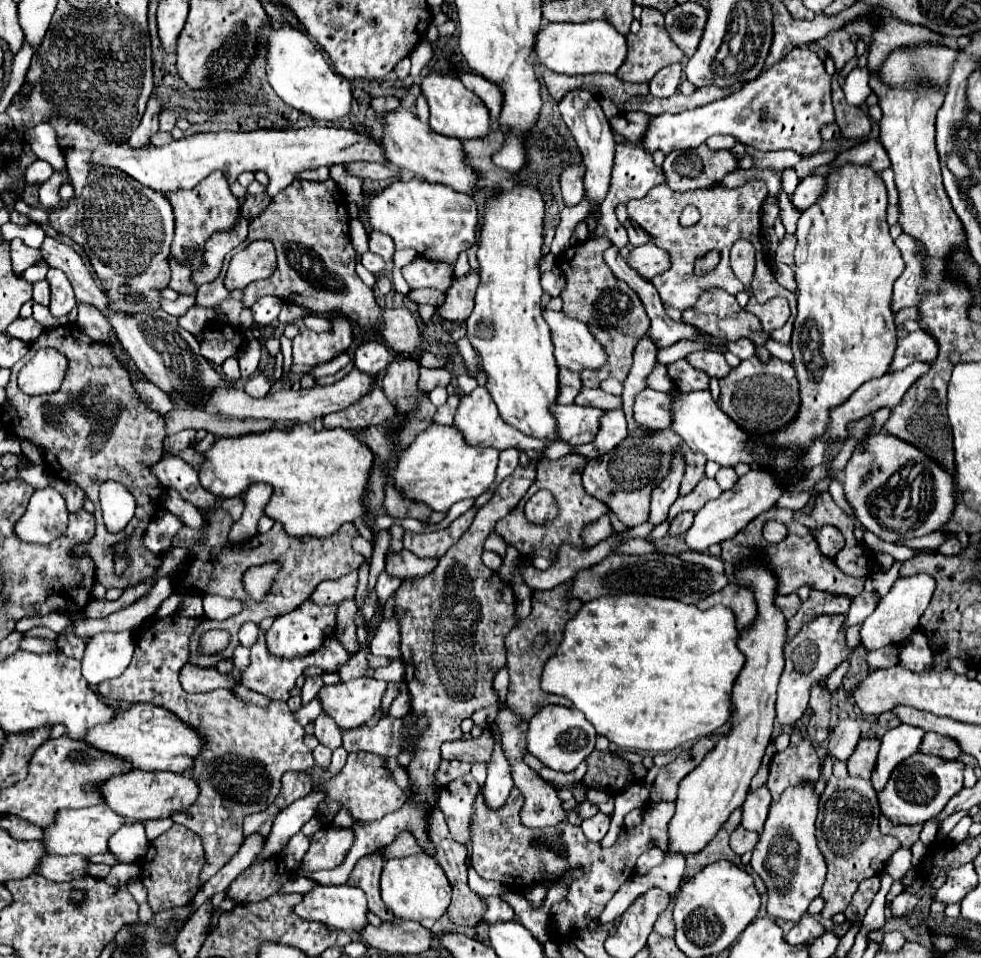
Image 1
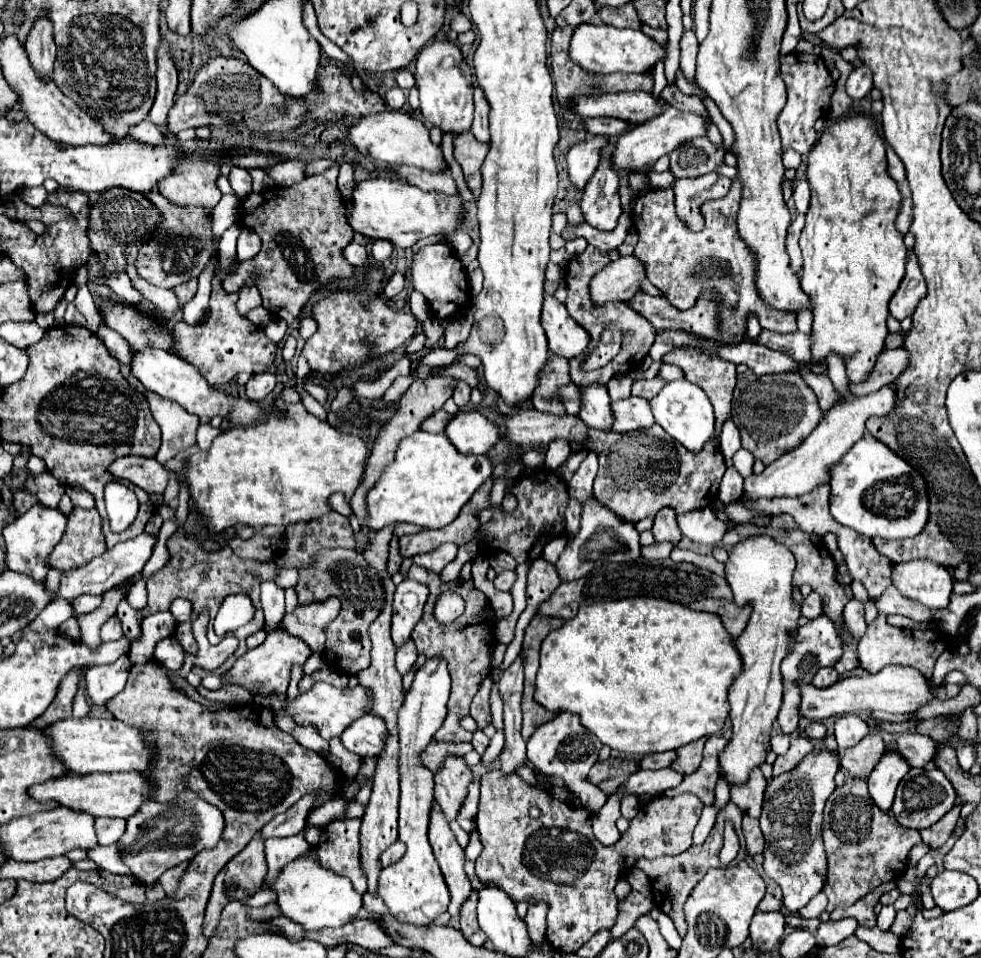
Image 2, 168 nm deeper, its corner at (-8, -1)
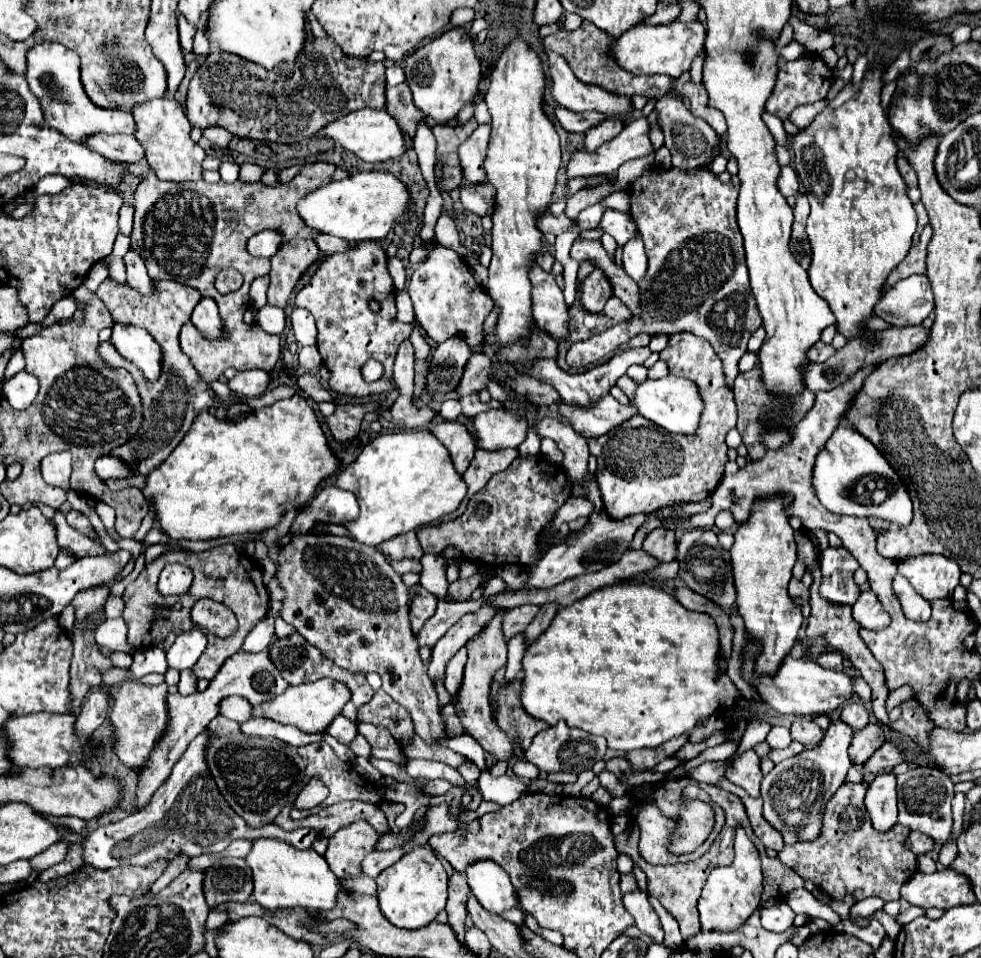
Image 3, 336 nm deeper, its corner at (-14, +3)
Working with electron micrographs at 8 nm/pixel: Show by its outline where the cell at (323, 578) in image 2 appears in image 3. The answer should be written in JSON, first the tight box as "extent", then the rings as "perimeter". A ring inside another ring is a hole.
{"extent":[276,535,448,745],"perimeter":[[[300,535],[298,539],[294,539],[292,543],[284,545],[282,553],[280,553],[280,565],[278,565],[278,571],[276,575],[280,577],[280,585],[284,585],[286,589],[286,599],[282,601],[284,607],[282,607],[282,619],[290,625],[296,627],[296,631],[314,647],[320,649],[320,653],[328,659],[332,659],[338,667],[350,671],[350,673],[378,673],[382,677],[382,689],[394,699],[398,701],[402,707],[406,707],[412,715],[412,721],[414,721],[414,729],[416,729],[416,735],[422,737],[428,745],[440,745],[444,739],[448,739],[446,731],[444,731],[444,721],[442,721],[442,715],[440,715],[440,707],[438,707],[438,695],[434,691],[434,683],[430,681],[428,673],[426,673],[426,665],[422,663],[420,659],[420,653],[418,653],[418,643],[416,643],[416,637],[414,633],[410,631],[410,619],[408,619],[408,611],[410,611],[410,603],[408,603],[408,587],[402,583],[400,575],[392,569],[392,565],[388,563],[388,559],[378,553],[374,547],[368,547],[368,545],[360,545],[352,539],[346,539],[346,537],[336,537],[336,535]]]}

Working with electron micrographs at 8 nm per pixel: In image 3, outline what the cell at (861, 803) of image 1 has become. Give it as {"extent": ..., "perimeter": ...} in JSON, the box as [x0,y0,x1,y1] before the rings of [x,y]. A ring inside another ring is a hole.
{"extent":[778,783,918,901],"perimeter":[[[844,783],[828,801],[824,811],[824,827],[816,841],[804,841],[796,847],[784,847],[778,853],[778,859],[784,861],[784,865],[792,867],[802,879],[812,881],[820,891],[828,893],[832,899],[842,901],[846,895],[852,895],[856,901],[862,901],[866,897],[880,897],[884,901],[896,901],[900,899],[900,887],[918,871],[916,853],[906,847],[906,839],[910,835],[908,827],[894,825],[890,831],[876,831],[872,827],[870,815],[864,805],[868,783]]]}

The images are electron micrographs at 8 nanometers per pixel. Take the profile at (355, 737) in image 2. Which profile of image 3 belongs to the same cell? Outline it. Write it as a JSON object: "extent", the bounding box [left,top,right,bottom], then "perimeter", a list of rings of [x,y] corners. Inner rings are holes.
{"extent":[326,715,358,743],"perimeter":[[[338,715],[326,733],[336,737],[340,743],[352,743],[358,735],[358,721],[350,721],[348,717]]]}

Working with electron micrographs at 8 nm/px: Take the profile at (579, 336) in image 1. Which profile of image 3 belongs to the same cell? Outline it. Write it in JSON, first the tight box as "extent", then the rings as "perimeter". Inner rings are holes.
{"extent":[530,265,570,341],"perimeter":[[[538,265],[532,267],[530,279],[536,327],[552,335],[556,341],[564,341],[570,335],[570,319],[562,289],[556,285],[554,275],[542,271]]]}

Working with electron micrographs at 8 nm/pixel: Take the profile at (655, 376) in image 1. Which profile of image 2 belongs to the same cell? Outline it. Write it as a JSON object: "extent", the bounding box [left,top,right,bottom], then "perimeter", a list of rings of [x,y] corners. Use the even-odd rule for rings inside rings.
{"extent":[632,377,666,399],"perimeter":[[[654,377],[654,379],[648,379],[648,381],[634,381],[632,395],[644,397],[644,399],[652,399],[664,387],[664,383],[666,381],[662,381],[660,377]]]}

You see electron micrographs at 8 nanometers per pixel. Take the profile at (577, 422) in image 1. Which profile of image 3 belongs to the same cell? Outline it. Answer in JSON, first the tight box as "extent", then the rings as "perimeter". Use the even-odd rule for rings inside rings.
{"extent":[474,407,528,451],"perimeter":[[[506,407],[488,409],[474,417],[476,445],[488,451],[518,447],[526,439],[528,429],[528,419]]]}

